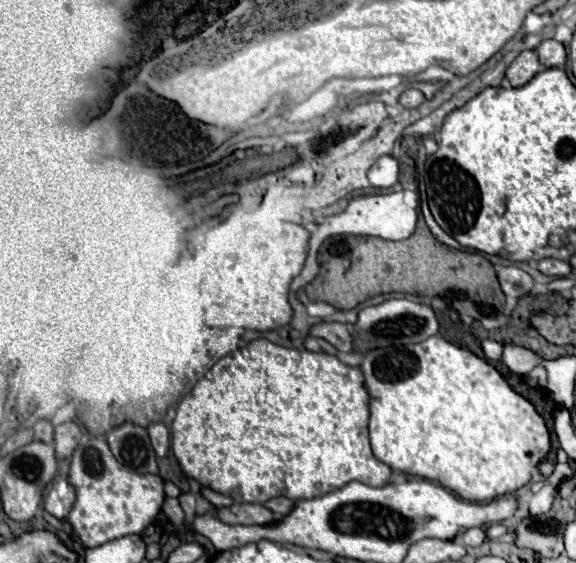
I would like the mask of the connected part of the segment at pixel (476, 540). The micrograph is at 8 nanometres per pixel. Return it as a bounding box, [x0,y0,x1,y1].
[464,527,486,547]

